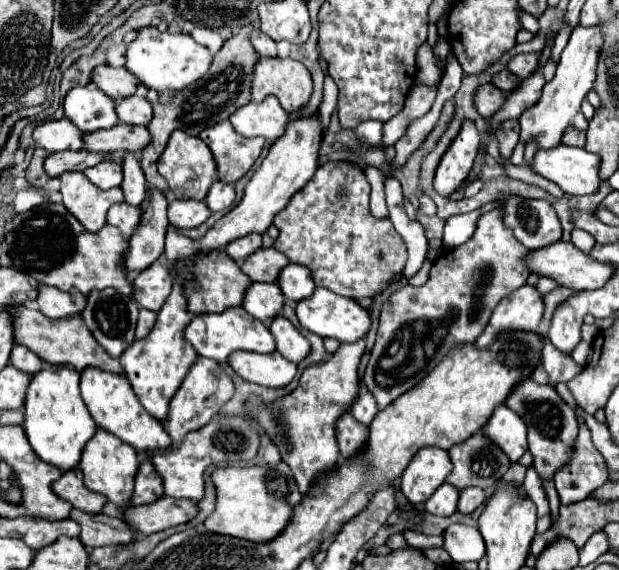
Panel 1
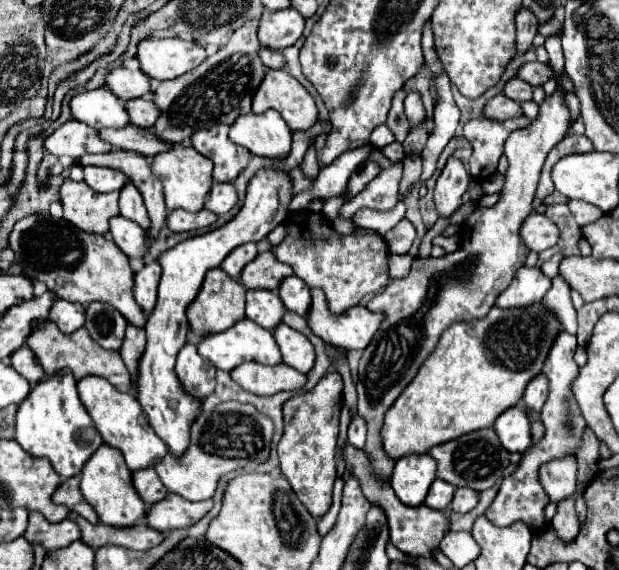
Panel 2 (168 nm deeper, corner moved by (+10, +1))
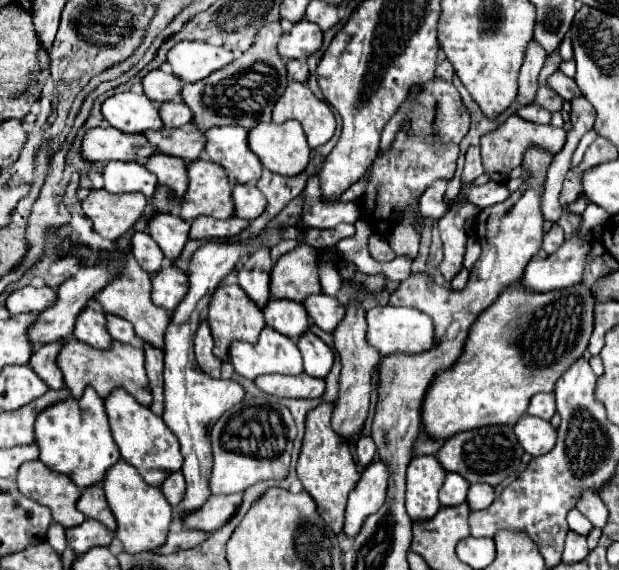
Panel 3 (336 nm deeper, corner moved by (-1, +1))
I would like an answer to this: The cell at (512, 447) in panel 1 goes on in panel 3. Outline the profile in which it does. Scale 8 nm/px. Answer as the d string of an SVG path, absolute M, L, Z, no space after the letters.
M524 415L514 425L514 433L524 451L534 457L548 453L556 445L556 429L550 425L550 421L544 421L540 417Z

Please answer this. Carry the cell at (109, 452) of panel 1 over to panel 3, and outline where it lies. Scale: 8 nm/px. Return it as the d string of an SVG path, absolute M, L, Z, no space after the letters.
M122 459L118 461L118 465L114 465L108 471L102 487L106 491L108 505L118 521L116 537L122 541L126 553L156 551L160 545L164 545L174 515L172 515L172 505L166 501L166 497L160 489L148 485L138 475L138 471L132 465L124 465Z

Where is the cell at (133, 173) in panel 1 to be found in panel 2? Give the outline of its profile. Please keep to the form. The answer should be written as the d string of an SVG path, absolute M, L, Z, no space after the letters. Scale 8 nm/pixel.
M133 183L125 185L125 189L121 189L121 197L119 197L119 209L121 215L139 223L143 229L149 229L149 217L147 217L147 209L143 205L141 193L135 189Z

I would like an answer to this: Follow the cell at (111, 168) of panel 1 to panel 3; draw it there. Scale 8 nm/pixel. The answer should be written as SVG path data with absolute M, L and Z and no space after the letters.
M110 161L104 171L104 189L112 193L142 193L150 197L156 191L158 179L140 163Z

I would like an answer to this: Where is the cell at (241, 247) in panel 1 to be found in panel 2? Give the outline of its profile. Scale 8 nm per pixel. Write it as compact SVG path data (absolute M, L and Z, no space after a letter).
M245 243L245 245L239 245L237 249L233 249L233 253L229 253L229 257L225 257L225 261L221 263L221 269L225 273L229 273L233 279L239 279L239 273L241 269L253 261L257 255L257 247L255 243Z

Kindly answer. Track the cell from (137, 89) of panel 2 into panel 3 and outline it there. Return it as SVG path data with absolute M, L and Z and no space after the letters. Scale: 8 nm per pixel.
M150 71L144 81L144 93L148 97L152 97L152 101L156 103L164 103L164 101L172 101L176 95L182 93L182 85L180 79L174 73L164 73L164 71Z

